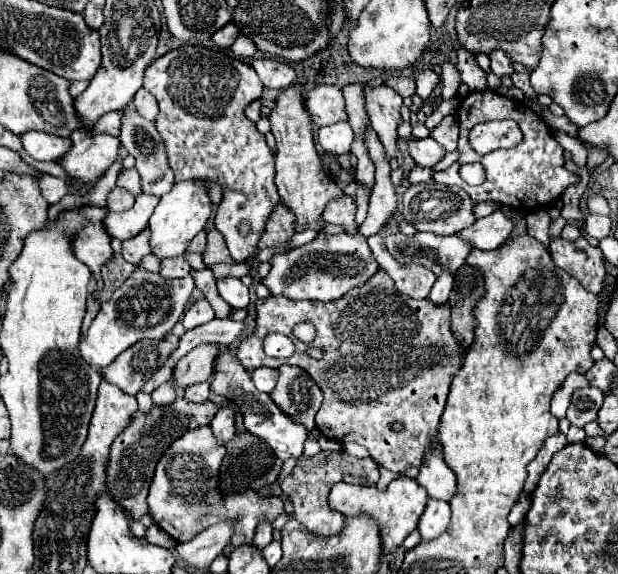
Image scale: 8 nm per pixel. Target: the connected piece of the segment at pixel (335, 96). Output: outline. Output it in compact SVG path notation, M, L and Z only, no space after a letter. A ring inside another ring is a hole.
M317 85L303 97L305 109L311 115L311 121L317 127L333 125L337 121L347 119L345 113L345 99L339 87L333 85Z

